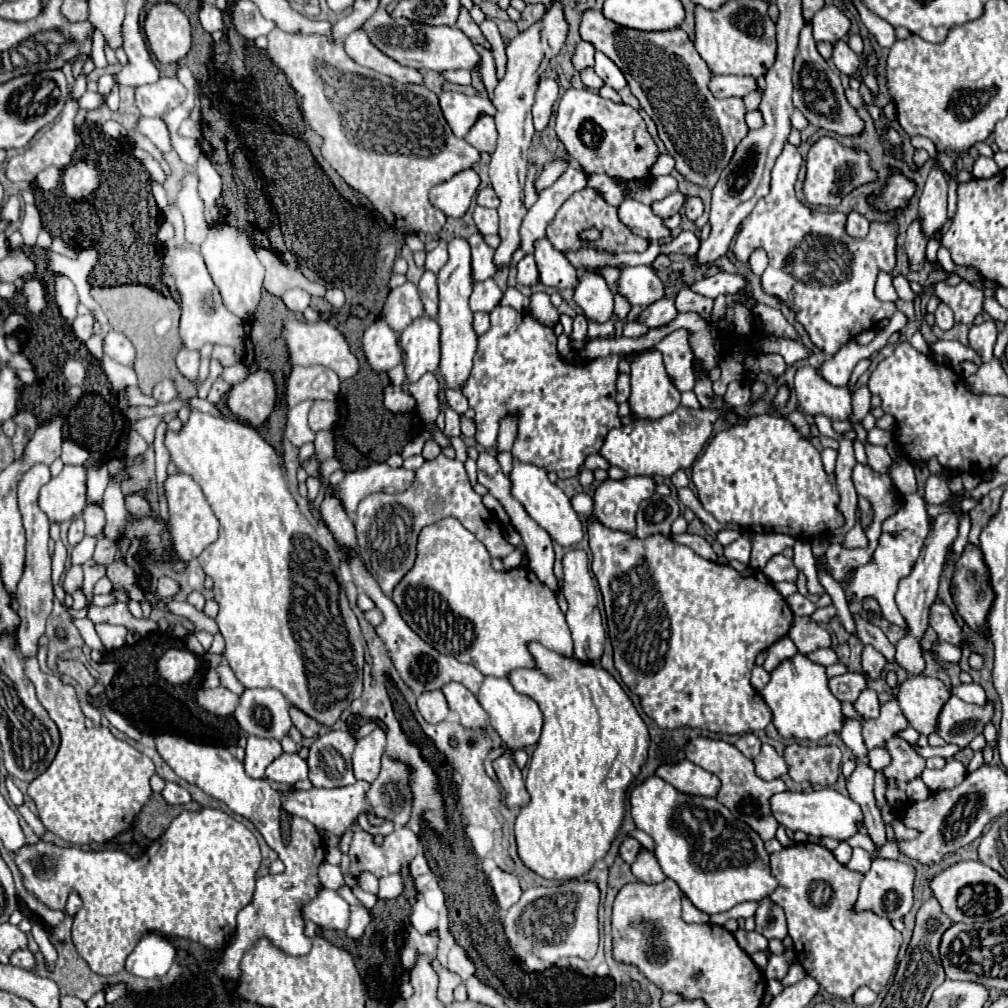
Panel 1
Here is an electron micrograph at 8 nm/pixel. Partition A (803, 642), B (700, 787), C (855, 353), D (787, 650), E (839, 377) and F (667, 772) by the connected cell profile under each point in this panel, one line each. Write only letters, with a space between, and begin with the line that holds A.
A
B F
C E
D

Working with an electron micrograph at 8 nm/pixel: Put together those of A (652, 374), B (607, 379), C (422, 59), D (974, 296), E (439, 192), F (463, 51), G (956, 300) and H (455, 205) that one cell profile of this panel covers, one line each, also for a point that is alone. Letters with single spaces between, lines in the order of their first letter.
A
B
C F
D G
E H

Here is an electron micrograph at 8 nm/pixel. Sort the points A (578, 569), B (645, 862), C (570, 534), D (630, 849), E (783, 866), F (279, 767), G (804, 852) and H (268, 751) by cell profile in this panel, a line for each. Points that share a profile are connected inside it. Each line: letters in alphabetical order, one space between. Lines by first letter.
A
B
C
D
E G
F
H

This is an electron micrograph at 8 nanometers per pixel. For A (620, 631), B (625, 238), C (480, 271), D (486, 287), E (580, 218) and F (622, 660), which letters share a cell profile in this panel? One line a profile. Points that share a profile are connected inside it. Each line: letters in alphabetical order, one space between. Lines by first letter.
A F
B E
C
D

